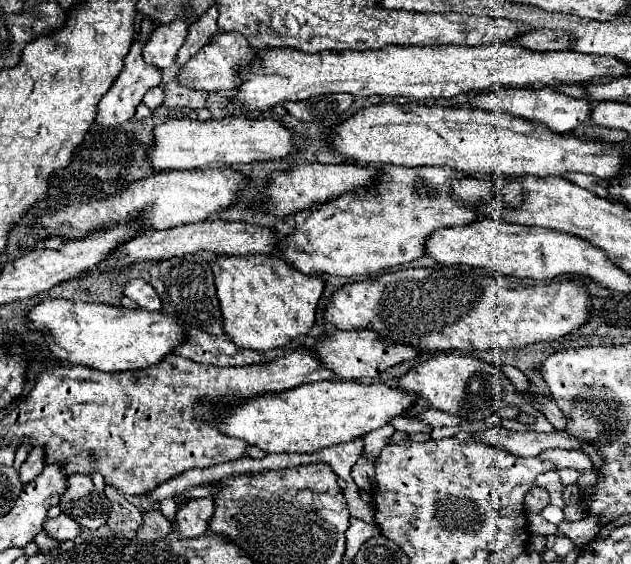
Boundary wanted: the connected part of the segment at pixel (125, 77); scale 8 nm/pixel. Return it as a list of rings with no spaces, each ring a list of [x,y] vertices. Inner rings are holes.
[[[143,19],[143,23],[141,23],[141,39],[131,45],[131,51],[129,51],[129,55],[125,57],[123,71],[119,73],[117,81],[113,83],[113,87],[103,95],[103,99],[101,99],[99,105],[97,105],[95,123],[97,123],[99,127],[119,125],[119,123],[129,121],[129,119],[135,115],[135,107],[141,103],[141,99],[143,99],[143,95],[147,93],[147,89],[153,89],[153,87],[157,87],[157,85],[161,83],[161,71],[157,71],[155,67],[149,67],[149,65],[143,61],[143,57],[141,57],[143,41],[151,35],[151,31],[153,31],[151,19]]]

